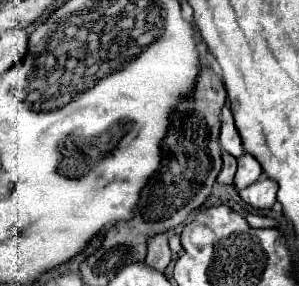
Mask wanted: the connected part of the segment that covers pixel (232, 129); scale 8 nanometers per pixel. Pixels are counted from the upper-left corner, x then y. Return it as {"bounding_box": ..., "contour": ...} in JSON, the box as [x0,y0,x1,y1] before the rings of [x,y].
{"bounding_box":[220,107,244,157],"contour":[[[228,107],[222,109],[222,129],[220,129],[220,147],[224,151],[228,151],[232,157],[242,157],[244,155],[244,149],[242,149],[242,139],[236,131],[236,125],[234,125],[234,119],[232,119],[232,113]]]}

